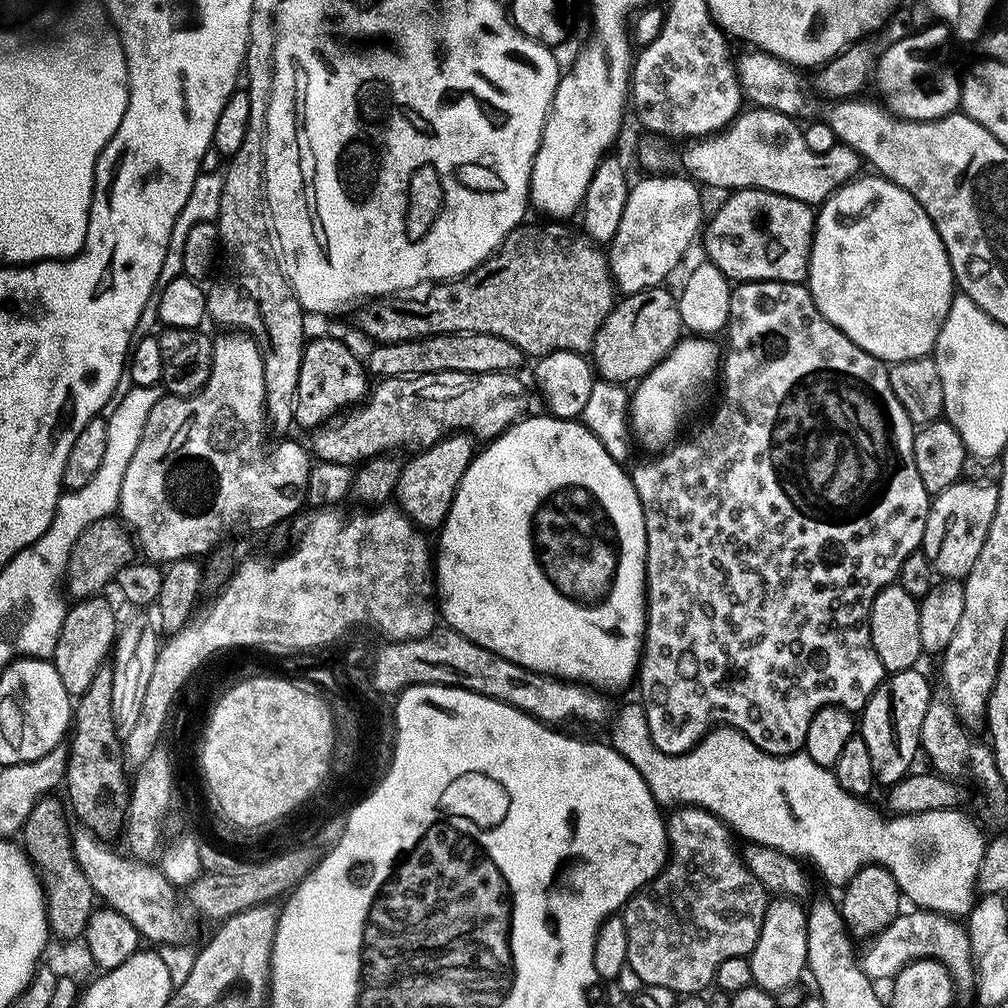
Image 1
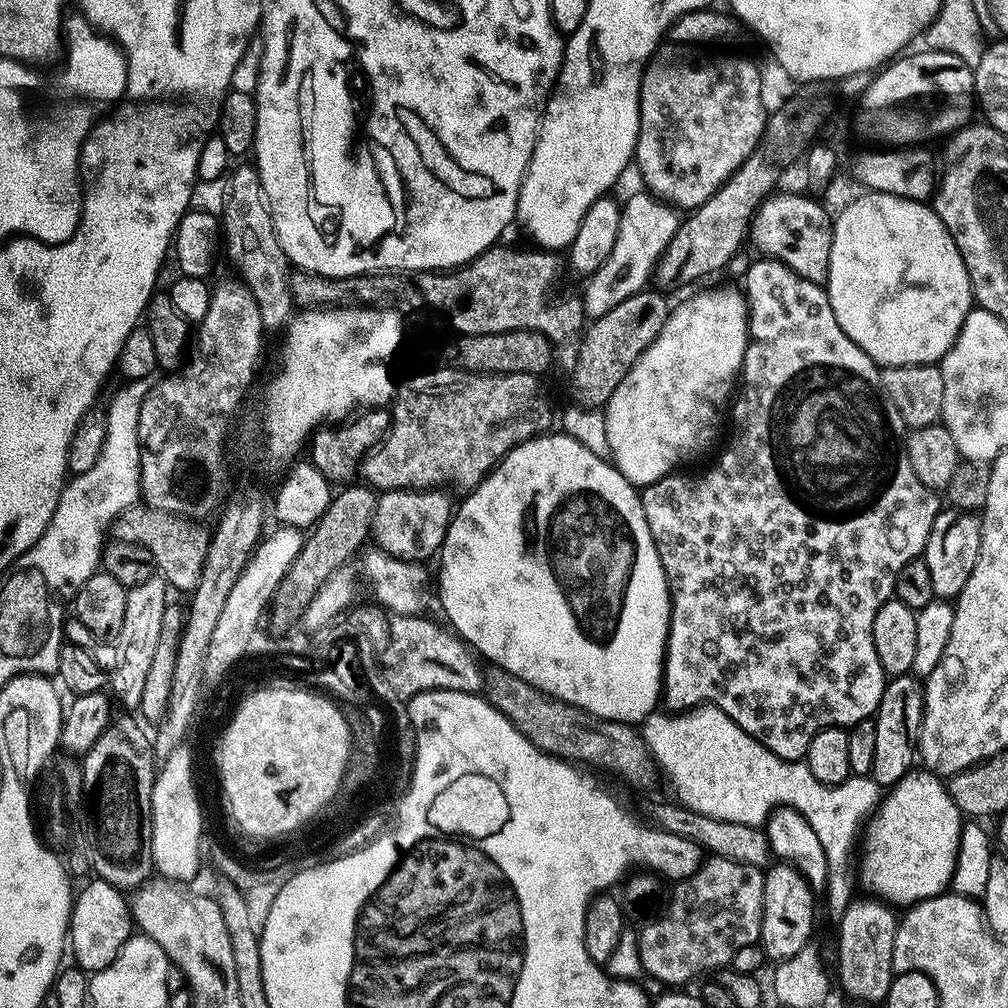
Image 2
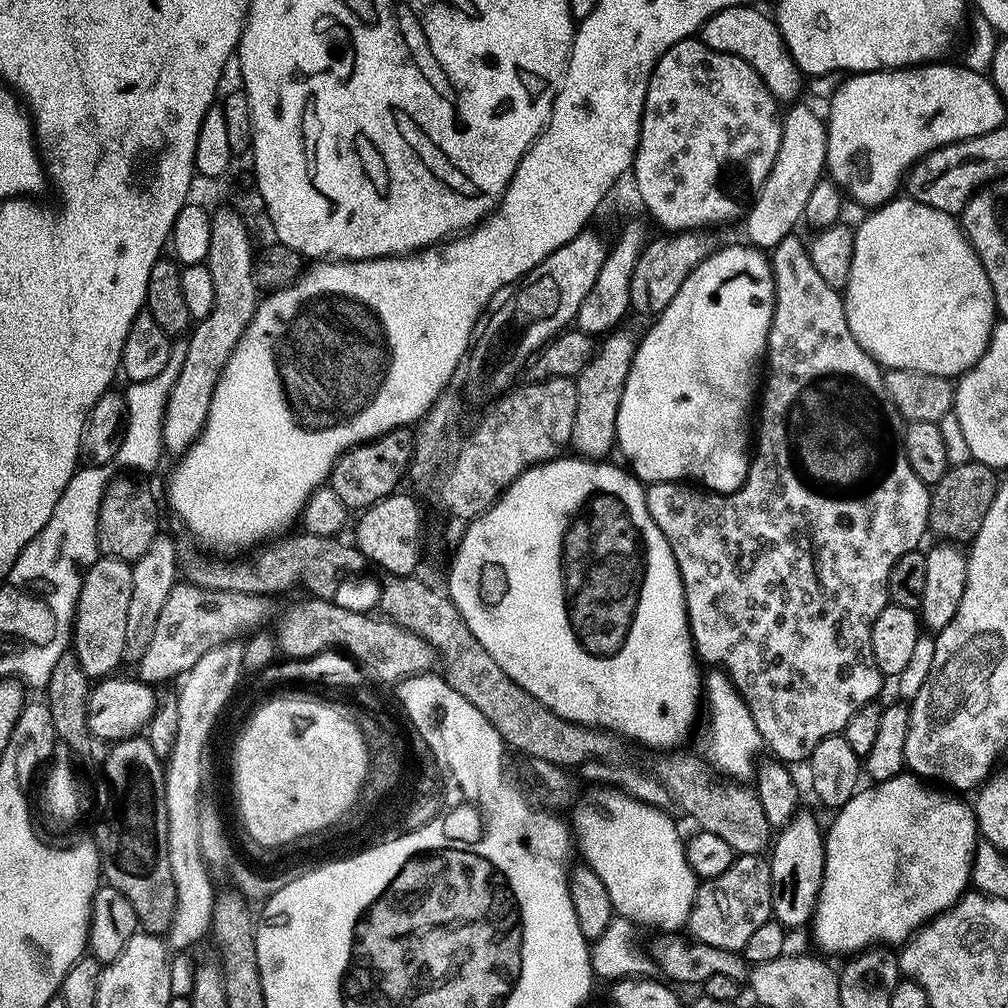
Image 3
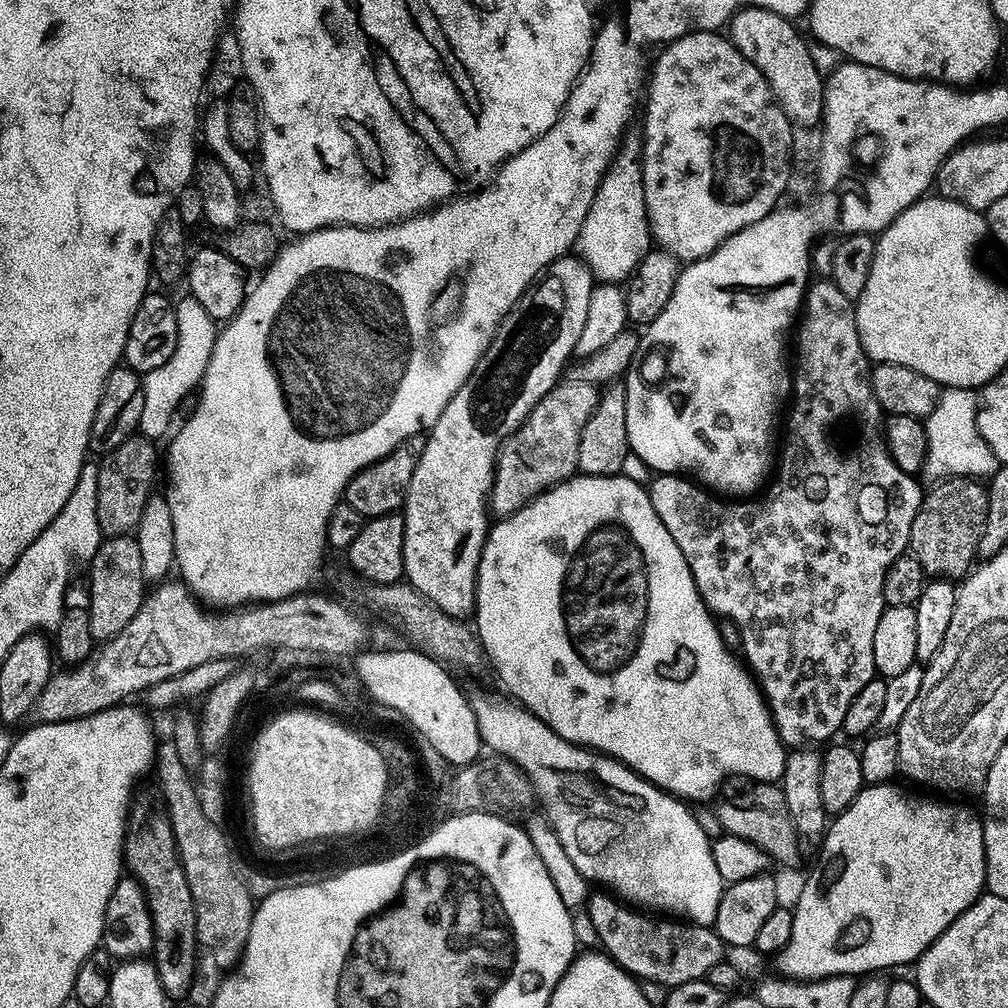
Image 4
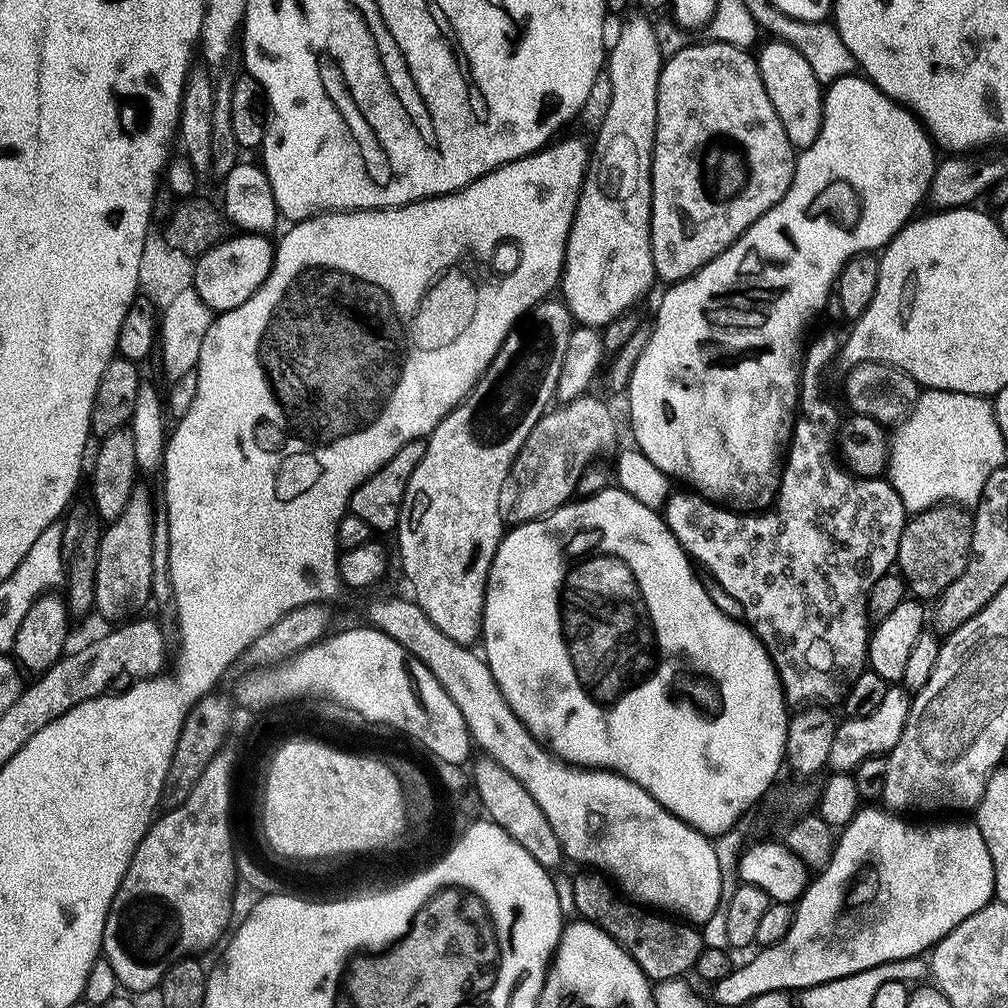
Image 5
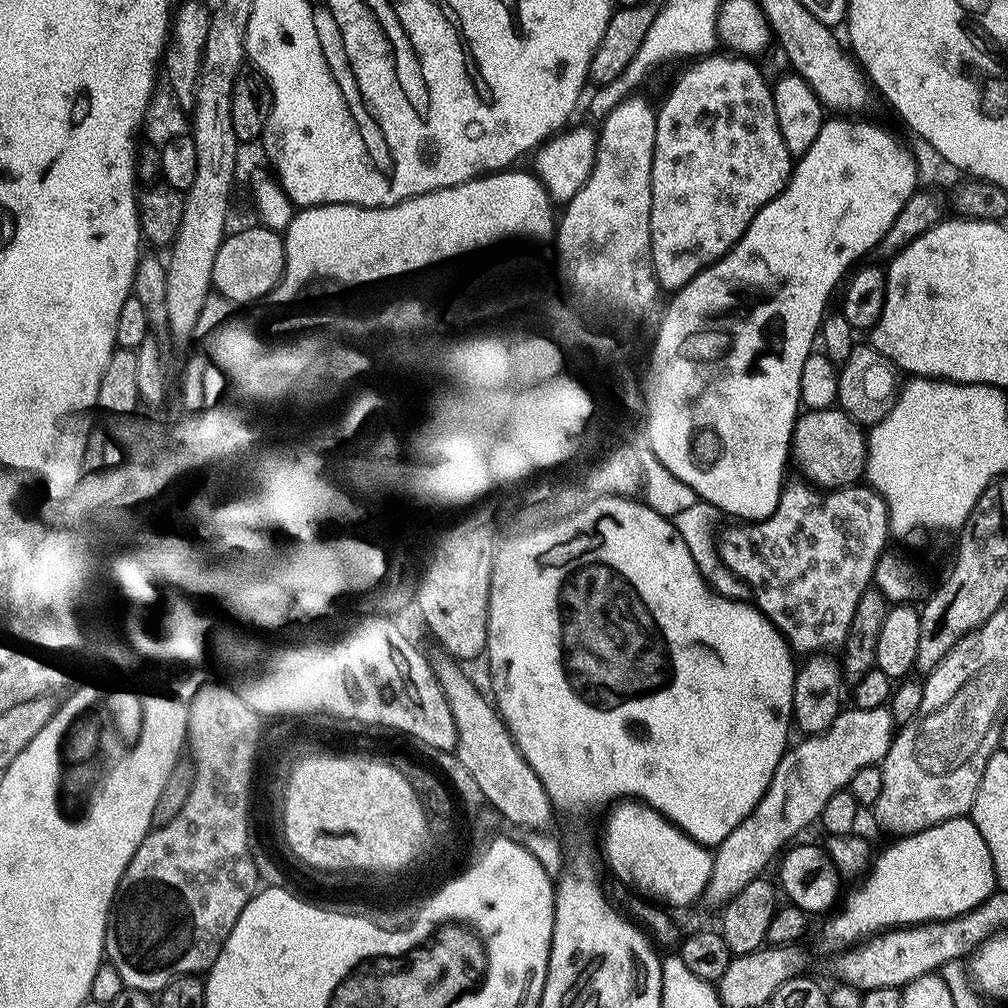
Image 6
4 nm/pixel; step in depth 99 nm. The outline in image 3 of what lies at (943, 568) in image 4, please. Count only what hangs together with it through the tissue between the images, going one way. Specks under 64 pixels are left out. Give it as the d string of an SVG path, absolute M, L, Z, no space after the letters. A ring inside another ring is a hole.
M966 460L966 463L949 467L948 472L931 489L931 508L928 515L929 531L938 538L964 542L972 539L981 528L990 502L996 493L998 476L995 469L984 463Z

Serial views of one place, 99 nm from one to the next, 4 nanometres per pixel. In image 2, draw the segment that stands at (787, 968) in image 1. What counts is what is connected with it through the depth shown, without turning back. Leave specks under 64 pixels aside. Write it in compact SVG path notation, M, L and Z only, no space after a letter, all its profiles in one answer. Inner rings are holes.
M776 862L764 872L764 917L760 927L759 945L764 949L765 957L769 961L779 962L788 960L792 955L798 954L803 947L810 944L813 939L812 927L816 924L816 900L812 888L806 878L796 867L788 862Z

